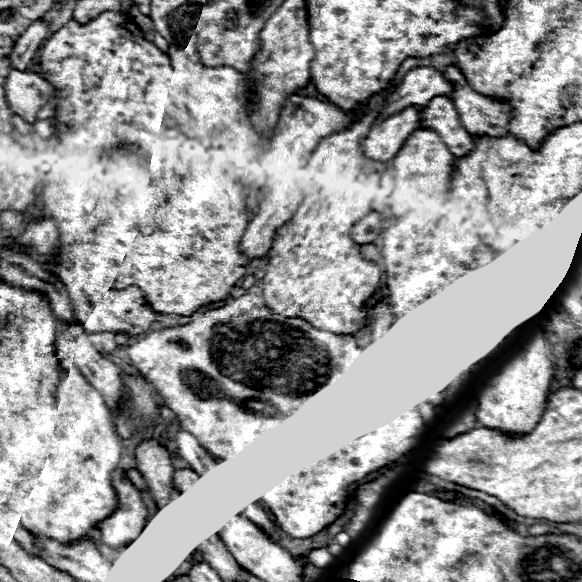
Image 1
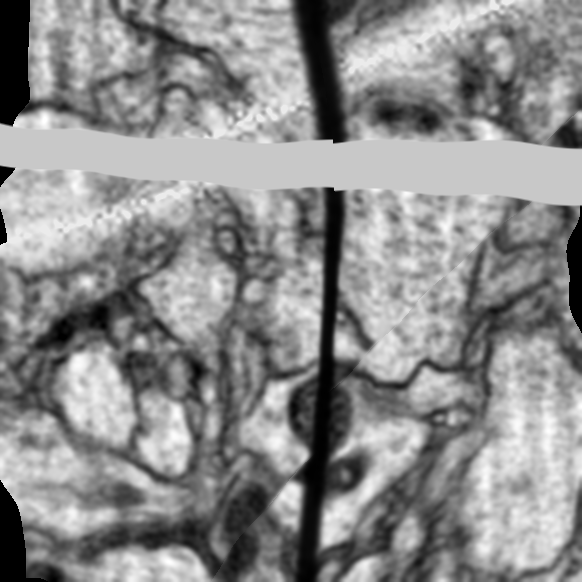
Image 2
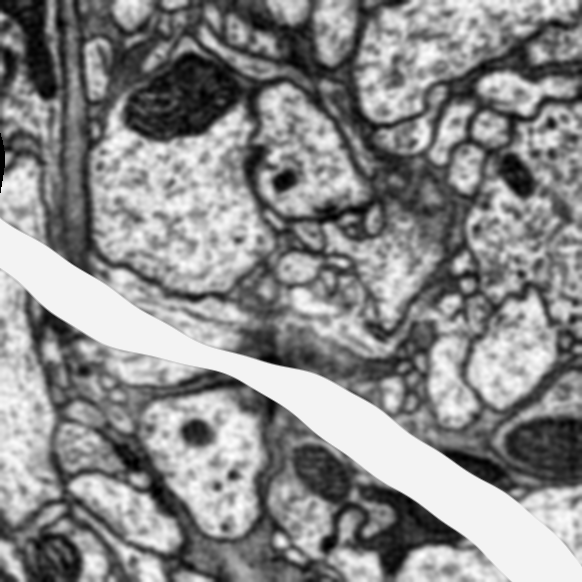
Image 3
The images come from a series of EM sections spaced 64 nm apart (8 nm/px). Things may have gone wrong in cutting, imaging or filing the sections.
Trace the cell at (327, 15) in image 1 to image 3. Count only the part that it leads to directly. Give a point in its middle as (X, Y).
(455, 24)

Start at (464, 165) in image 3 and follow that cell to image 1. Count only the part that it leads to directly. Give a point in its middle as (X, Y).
(423, 170)

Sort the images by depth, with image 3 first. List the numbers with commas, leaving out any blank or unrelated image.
3, 2, 1

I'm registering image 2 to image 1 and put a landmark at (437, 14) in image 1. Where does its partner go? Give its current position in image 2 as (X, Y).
(180, 4)

